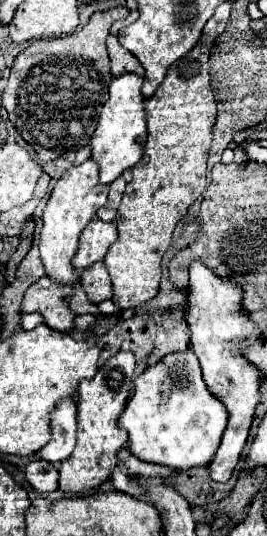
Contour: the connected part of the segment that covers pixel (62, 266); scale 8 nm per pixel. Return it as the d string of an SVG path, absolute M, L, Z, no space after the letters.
M89 159L89 161L75 165L63 173L63 177L57 181L57 185L51 193L51 199L45 207L45 213L43 213L43 229L41 229L41 243L39 243L43 265L45 265L47 275L51 279L55 279L59 283L73 283L75 285L73 287L75 293L71 299L71 311L77 315L81 315L81 313L99 315L97 305L87 299L81 283L75 283L75 281L79 281L79 277L75 275L75 269L71 267L71 257L77 251L77 241L79 241L81 231L95 217L95 211L99 207L103 207L103 203L107 199L107 191L109 191L109 187L99 183L97 163L93 159Z

